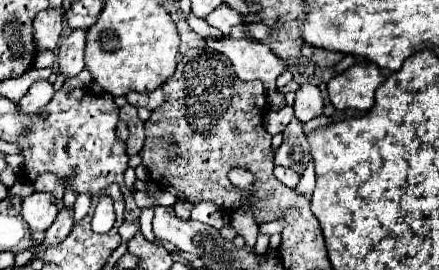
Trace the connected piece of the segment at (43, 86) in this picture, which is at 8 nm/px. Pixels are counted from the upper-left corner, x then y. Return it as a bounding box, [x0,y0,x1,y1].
[19,79,55,115]

